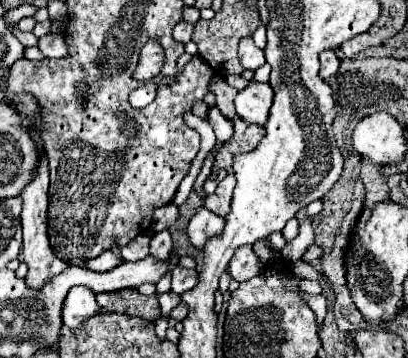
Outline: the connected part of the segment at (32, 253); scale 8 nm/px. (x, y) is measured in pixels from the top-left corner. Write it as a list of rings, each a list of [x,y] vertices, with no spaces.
[[[41,151],[41,161],[39,161],[39,173],[37,177],[23,189],[21,199],[23,199],[23,211],[21,211],[21,225],[23,225],[23,261],[27,263],[29,271],[25,275],[27,287],[31,289],[41,289],[47,281],[63,273],[69,265],[55,257],[49,235],[47,235],[47,189],[49,189],[49,169],[47,169],[47,157]]]

